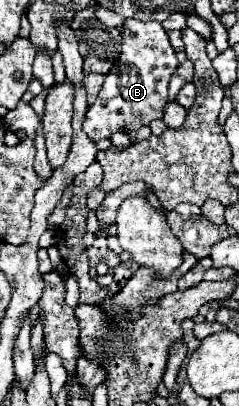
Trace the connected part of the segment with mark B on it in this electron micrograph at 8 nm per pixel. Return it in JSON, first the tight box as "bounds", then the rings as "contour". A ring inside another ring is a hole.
{"bounds":[83,19,179,141],"contour":[[[127,19],[121,27],[121,37],[119,59],[105,75],[95,103],[85,113],[83,131],[93,141],[109,139],[117,131],[131,133],[149,125],[153,119],[161,119],[167,103],[167,85],[179,65],[169,37],[157,21],[143,23],[139,19]]]}

